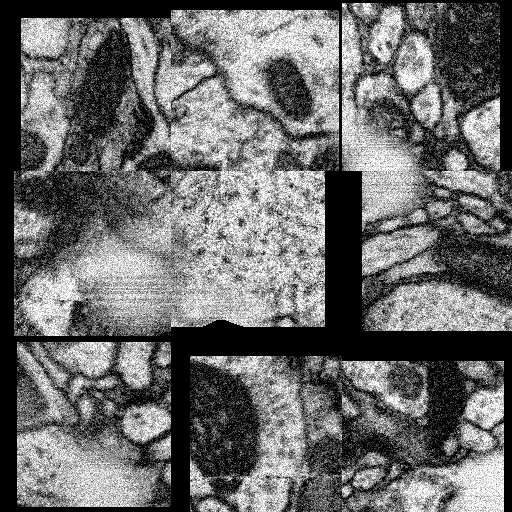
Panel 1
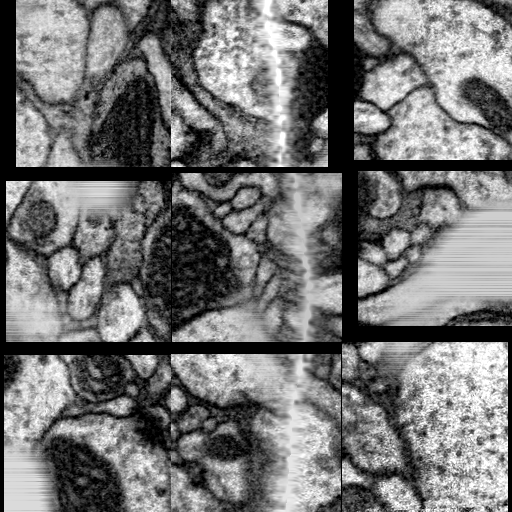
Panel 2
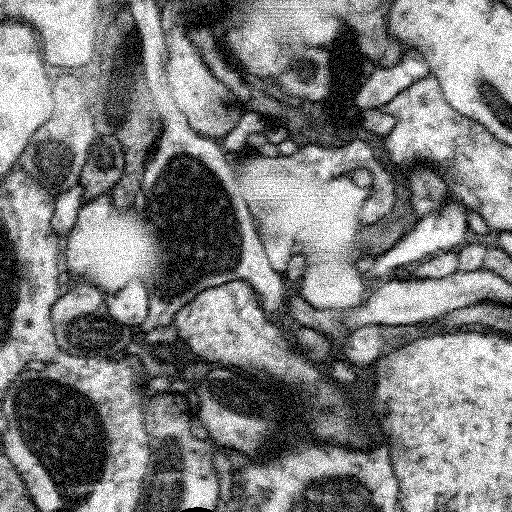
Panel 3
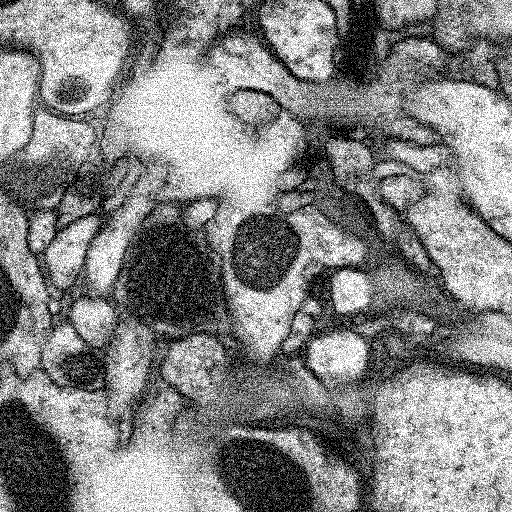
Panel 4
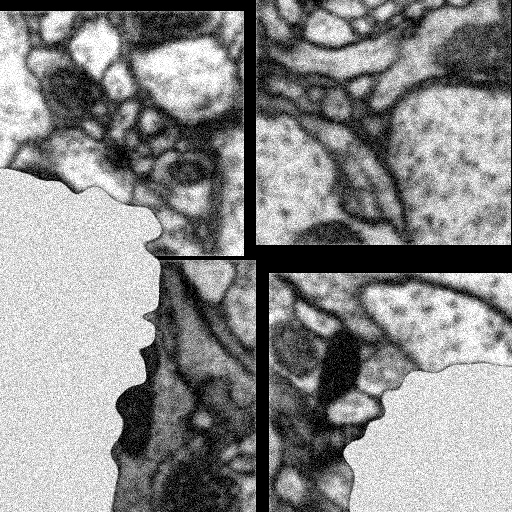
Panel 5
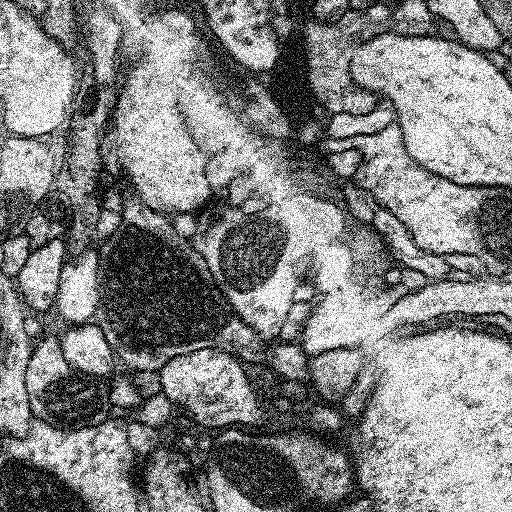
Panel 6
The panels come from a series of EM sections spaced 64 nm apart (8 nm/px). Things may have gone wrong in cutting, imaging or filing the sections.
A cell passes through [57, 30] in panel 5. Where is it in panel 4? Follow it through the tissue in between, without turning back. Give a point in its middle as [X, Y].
[65, 255]

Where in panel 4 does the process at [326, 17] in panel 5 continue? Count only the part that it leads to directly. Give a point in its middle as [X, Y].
[339, 358]

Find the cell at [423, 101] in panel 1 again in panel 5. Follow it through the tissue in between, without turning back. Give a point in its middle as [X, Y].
[120, 85]

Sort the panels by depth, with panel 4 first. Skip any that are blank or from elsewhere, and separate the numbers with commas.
4, 6, 3, 1, 2, 5

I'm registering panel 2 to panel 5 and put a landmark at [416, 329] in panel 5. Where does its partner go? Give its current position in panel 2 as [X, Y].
[415, 36]

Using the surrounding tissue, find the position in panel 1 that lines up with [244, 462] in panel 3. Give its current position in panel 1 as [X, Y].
[37, 279]

